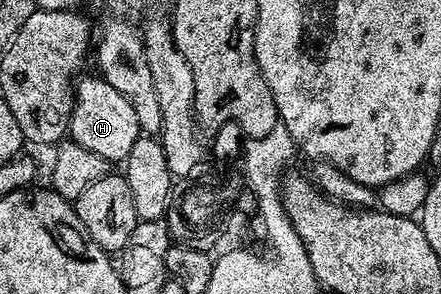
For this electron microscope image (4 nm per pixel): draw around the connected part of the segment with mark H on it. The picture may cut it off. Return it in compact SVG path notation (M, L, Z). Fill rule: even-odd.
M100 76L77 79L74 91L74 111L70 114L69 137L80 148L106 158L107 161L118 164L132 152L132 144L140 137L136 112L132 112L132 104L112 88Z

